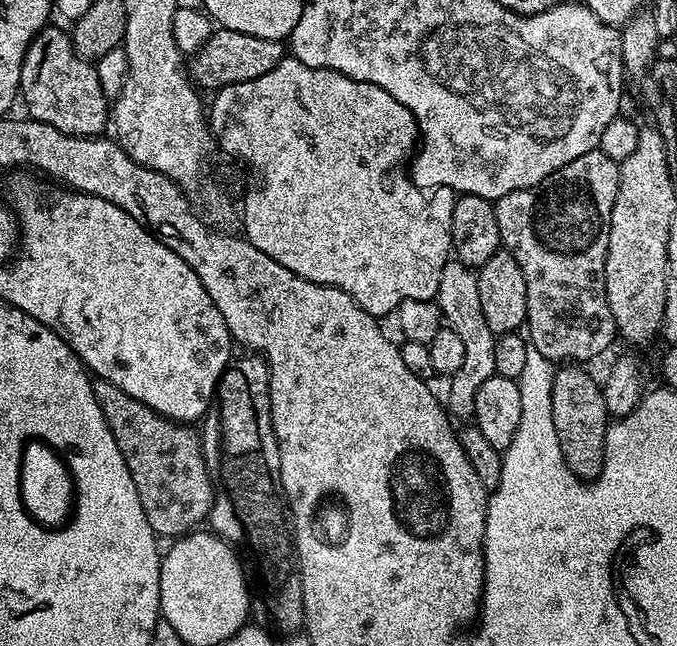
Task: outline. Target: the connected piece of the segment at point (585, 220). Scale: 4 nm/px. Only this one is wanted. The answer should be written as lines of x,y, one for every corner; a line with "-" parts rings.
607,151
582,154
582,158
574,158
574,162
562,166
534,187
514,190
495,201
503,251
510,253
514,262
522,266
522,278
526,278
527,339
553,362
588,362
584,360
602,355
618,336
614,314
610,314
610,302
606,302
604,267
610,210
614,210
614,198
620,185
620,165
604,152

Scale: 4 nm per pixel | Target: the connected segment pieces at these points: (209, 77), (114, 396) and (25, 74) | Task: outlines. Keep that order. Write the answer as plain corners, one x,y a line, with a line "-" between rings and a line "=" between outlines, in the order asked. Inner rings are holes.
217,27
203,48
191,53
186,64
186,71
193,85
201,89
219,90
238,82
250,82
266,74
266,70
272,70
274,66
278,66
278,62
282,62
285,58
284,40
267,40
250,34
242,34
238,30
=
96,378
92,381
94,398
102,406
102,414
126,458
130,478
138,486
146,522
150,522
157,537
179,538
209,519
212,511
212,475
204,461
204,444
196,437
195,427
173,422
150,406
130,398
126,390
118,390
110,382
=
46,26
40,35
32,40
26,50
22,70
20,71
20,91
22,104
28,107
27,115
38,122
46,122
46,126
54,126
54,130
62,130
62,134
71,136
99,136
110,124
110,98
102,90
102,82
96,73
95,63
84,60
75,52
72,37
60,28

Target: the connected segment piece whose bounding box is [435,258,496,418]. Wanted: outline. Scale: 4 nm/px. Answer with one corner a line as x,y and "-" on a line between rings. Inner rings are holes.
449,258
446,262
446,266
442,266
442,278
438,281
435,301
440,306
443,323
447,325
447,327
452,328
454,334
458,334
458,338
462,338
462,347
466,349
462,367
447,381
448,400
446,396
446,408
453,417
466,416
464,418
472,418
474,417
474,398
478,398
478,390
482,387
482,382
486,382
486,378
496,375
496,367
494,366
496,336
490,330
490,326
486,326
486,318
482,314
482,294
478,294
476,272
471,268
467,268
462,261

